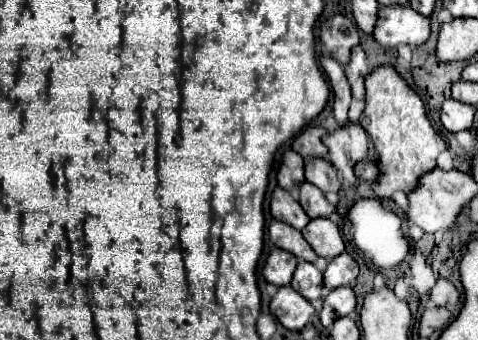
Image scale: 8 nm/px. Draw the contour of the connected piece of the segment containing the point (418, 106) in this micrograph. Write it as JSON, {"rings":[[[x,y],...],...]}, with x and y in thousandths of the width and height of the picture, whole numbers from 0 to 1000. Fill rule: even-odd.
{"rings":[[[818,191],[785,197],[764,232],[764,256],[768,309],[751,362],[772,391],[789,444],[793,521],[780,538],[780,556],[793,585],[818,585],[826,562],[851,574],[860,556],[877,550],[877,526],[889,509],[914,491],[914,462],[935,438],[935,426],[893,350],[889,303],[877,274],[868,274]]]}

